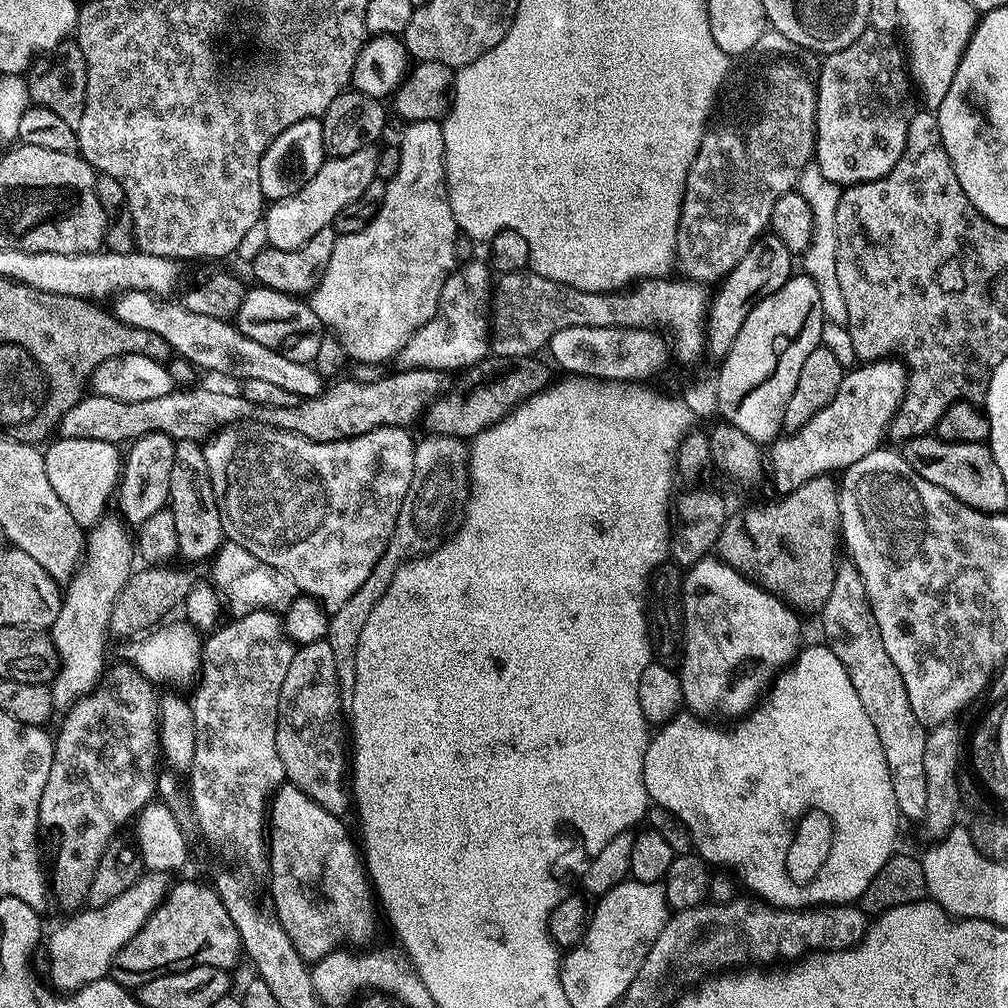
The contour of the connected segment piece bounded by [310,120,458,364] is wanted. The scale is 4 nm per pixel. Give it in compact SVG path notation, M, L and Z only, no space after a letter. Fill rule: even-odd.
M413 120L404 137L398 140L402 162L398 174L387 181L384 203L368 225L354 234L337 235L330 266L310 293L314 314L331 335L340 340L347 355L364 364L380 364L399 357L406 342L426 322L435 318L442 286L457 267L458 229L448 201L448 183L444 180L444 130L434 120Z

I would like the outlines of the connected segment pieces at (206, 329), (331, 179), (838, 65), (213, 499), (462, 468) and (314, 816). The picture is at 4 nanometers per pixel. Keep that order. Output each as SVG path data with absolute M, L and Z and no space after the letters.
M146 292L125 293L116 302L114 315L119 320L144 330L154 330L154 334L165 340L173 353L178 352L190 363L208 372L229 376L237 382L258 378L258 382L271 382L274 386L282 386L282 390L290 390L297 398L317 396L326 387L326 382L316 373L312 364L282 358L278 350L270 350L270 346L261 346L254 342L254 338L246 338L246 334L242 334L235 323L206 318L206 314L194 314L186 310L183 303L161 302Z
M369 146L354 150L354 154L325 159L318 174L314 174L314 178L310 178L310 182L306 182L306 186L302 186L298 194L271 201L262 217L266 222L269 245L278 250L298 250L304 247L306 242L310 242L310 238L314 238L318 230L333 227L338 213L344 207L350 206L350 202L362 198L366 186L378 179L376 171L379 157L379 151Z
M865 30L850 46L846 46L837 52L829 52L823 57L824 65L820 68L820 80L815 81L816 85L816 147L814 151L814 164L820 169L822 174L832 183L839 186L851 186L853 184L865 184L870 180L882 178L902 158L904 147L906 146L906 134L912 121L914 105L912 105L912 96L914 97L914 84L910 79L909 69L906 67L906 56L902 51L901 45L896 45L897 37L890 32L874 32Z
M177 440L176 461L170 474L170 507L176 523L176 552L184 555L188 562L204 562L216 555L225 539L222 504L218 499L218 488L212 485L213 469L206 466L204 448L198 440Z
M431 434L425 435L425 440L422 439L417 443L416 453L414 454L414 478L410 478L410 490L406 490L406 498L402 498L402 510L398 510L398 518L394 526L394 534L390 536L390 542L386 546L386 550L382 554L382 558L378 560L378 566L374 566L374 570L370 572L370 578L366 578L366 582L362 582L362 586L358 586L358 590L354 590L354 594L350 594L350 602L346 602L346 606L342 606L342 610L331 613L328 621L327 641L330 650L334 650L334 666L338 670L338 678L340 679L341 693L351 694L354 690L354 678L356 677L356 651L360 645L362 638L362 626L366 626L366 618L370 618L370 610L374 610L374 606L378 606L378 598L382 598L382 594L386 594L386 590L390 586L390 582L394 578L396 571L406 563L408 560L414 560L418 556L425 556L427 552L433 552L435 548L441 544L445 539L446 533L451 534L456 531L458 525L461 523L464 515L464 509L468 503L468 494L470 491L470 481L468 478L468 450L469 445L463 440L459 440L456 436L434 436Z
M287 782L280 785L270 804L270 868L272 864L272 900L276 903L274 916L275 919L279 920L282 930L286 930L290 942L294 942L294 950L298 950L298 954L308 962L317 962L323 959L324 956L331 955L341 946L347 945L344 944L347 940L368 940L376 932L378 904L374 899L374 889L370 883L361 853L358 851L357 841L354 836L354 841L352 841L352 836L348 833L348 828L343 824L344 822L341 817L322 810L322 806L318 806L318 802L314 802L306 794L302 794L302 790L298 790Z

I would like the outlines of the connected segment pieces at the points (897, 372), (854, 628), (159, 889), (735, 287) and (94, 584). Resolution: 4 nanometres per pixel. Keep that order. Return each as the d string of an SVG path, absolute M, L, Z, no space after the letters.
M893 359L874 360L861 363L851 370L845 371L842 378L842 386L838 386L838 394L802 430L789 435L787 438L780 438L771 445L770 466L776 470L776 480L780 483L783 493L789 493L793 488L802 486L819 476L843 473L845 468L854 466L861 458L866 458L876 448L881 447L887 428L892 420L893 413L904 397L904 387L907 384L907 373L903 363Z
M851 562L836 565L834 586L830 598L826 598L818 619L824 623L824 636L828 648L838 654L838 662L846 666L854 690L862 701L874 730L878 730L878 742L882 742L882 754L886 754L886 766L890 770L890 782L894 782L894 802L898 802L901 817L908 816L921 821L926 812L926 742L928 732L918 722L914 710L910 710L910 698L906 698L906 682L898 674L886 646L882 646L882 634L878 634L878 622L874 622L872 607L862 582L862 574Z
M148 870L141 875L134 886L130 886L130 890L126 890L126 894L118 894L118 898L114 898L114 902L110 902L106 907L85 907L84 912L70 917L57 932L52 932L46 937L50 952L50 968L47 970L47 975L52 977L51 983L60 990L75 990L95 980L105 979L109 975L112 960L118 954L118 950L122 950L122 946L126 946L126 942L130 942L130 938L134 938L134 934L138 934L138 930L142 930L142 926L148 921L150 914L154 914L156 907L168 895L169 889L169 873Z
M771 234L761 235L760 239L750 246L742 262L738 262L738 266L734 266L734 270L724 277L719 285L720 290L717 294L715 292L711 299L708 311L708 336L711 343L713 340L716 344L727 346L734 342L734 338L738 338L738 330L742 330L746 314L750 314L750 310L754 310L754 306L758 306L762 298L782 290L784 283L794 275L792 260L793 252L786 250L780 239Z
M116 514L101 516L87 529L82 559L75 576L67 581L60 613L50 629L58 657L58 671L50 684L57 705L74 704L99 683L106 671L104 639L110 636L111 608L134 571L134 536L127 530L125 521Z

